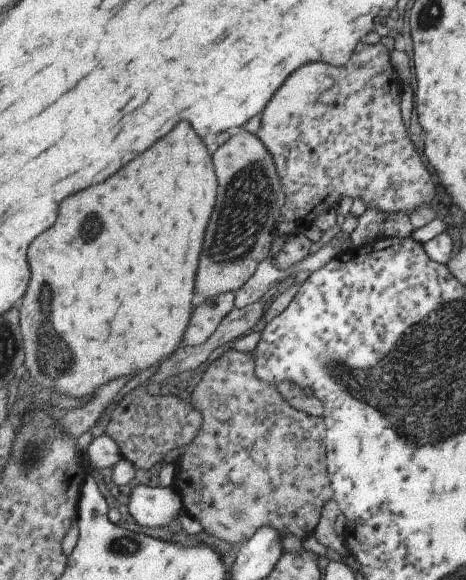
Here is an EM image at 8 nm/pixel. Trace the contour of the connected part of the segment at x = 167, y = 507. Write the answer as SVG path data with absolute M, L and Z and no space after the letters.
M174 483L167 487L136 485L131 493L128 506L136 522L144 525L144 527L154 527L154 529L172 527L172 523L178 519L178 515L185 511L184 499L182 499L182 495Z

